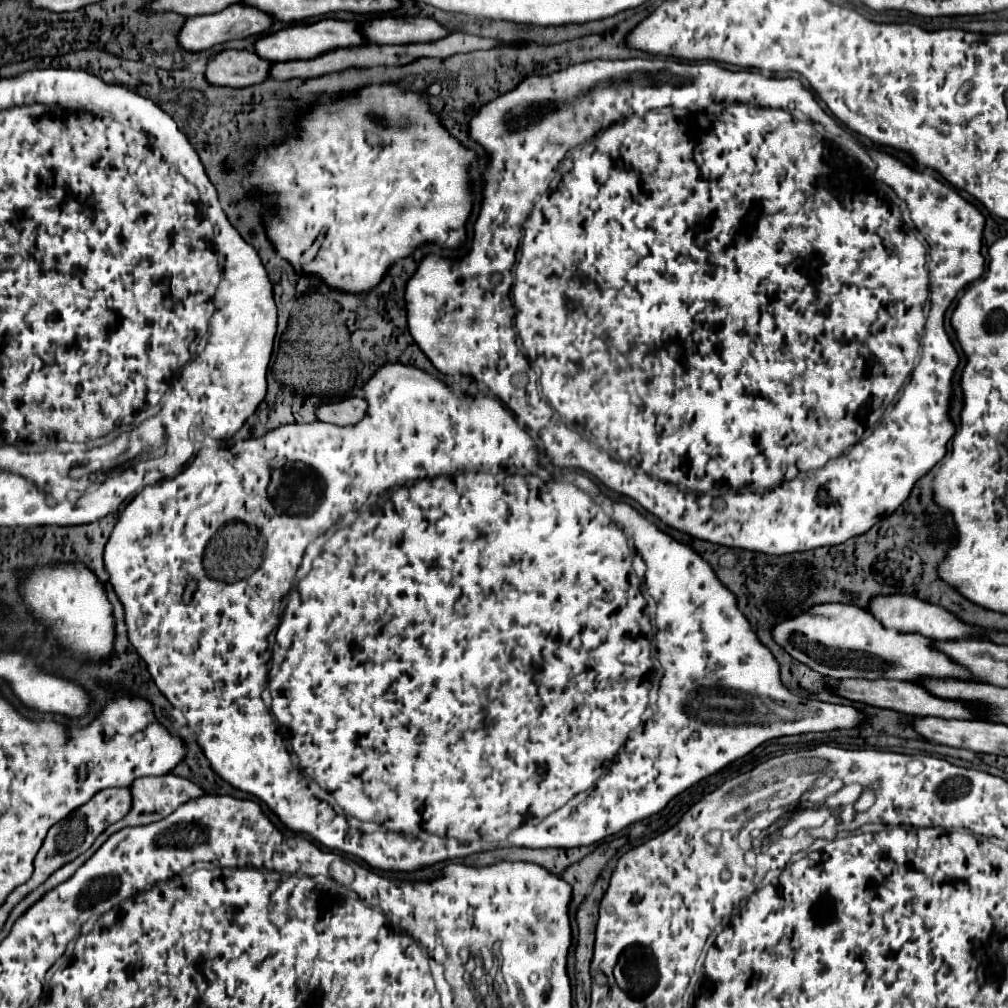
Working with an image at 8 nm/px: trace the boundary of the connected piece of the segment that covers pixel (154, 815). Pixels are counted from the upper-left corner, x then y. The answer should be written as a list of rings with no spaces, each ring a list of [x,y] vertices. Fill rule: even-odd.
[[[172,773],[168,775],[160,775],[160,777],[140,777],[136,779],[132,785],[130,785],[130,791],[132,791],[132,809],[128,811],[126,817],[122,817],[120,821],[116,821],[114,825],[110,825],[104,835],[112,835],[124,827],[130,827],[130,825],[148,825],[148,823],[154,823],[154,821],[160,821],[164,817],[168,817],[170,813],[174,813],[182,803],[190,801],[190,799],[196,799],[200,795],[204,795],[204,791],[194,785],[192,781],[188,779],[182,779],[182,777],[176,777]]]

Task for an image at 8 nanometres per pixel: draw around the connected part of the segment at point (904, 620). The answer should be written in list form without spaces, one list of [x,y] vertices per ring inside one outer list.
[[[896,595],[896,597],[874,597],[870,601],[870,613],[882,621],[886,629],[902,629],[906,633],[924,633],[924,637],[934,637],[936,641],[946,641],[946,639],[964,639],[974,633],[970,625],[962,623],[956,619],[952,613],[946,613],[946,609],[938,609],[938,605],[930,605],[926,601],[906,597],[906,595]]]

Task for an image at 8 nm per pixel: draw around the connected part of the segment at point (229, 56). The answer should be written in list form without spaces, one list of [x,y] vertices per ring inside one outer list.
[[[228,49],[214,57],[206,67],[206,79],[214,85],[250,87],[270,77],[270,61],[260,59],[254,51]]]

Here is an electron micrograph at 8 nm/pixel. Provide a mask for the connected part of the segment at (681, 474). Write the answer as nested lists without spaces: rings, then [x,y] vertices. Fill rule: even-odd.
[[[672,59],[586,61],[546,77],[526,77],[512,91],[482,105],[468,123],[468,135],[488,153],[488,165],[482,173],[482,207],[474,223],[472,249],[466,253],[466,261],[440,255],[420,259],[418,269],[406,283],[408,329],[438,371],[472,375],[502,399],[520,423],[538,433],[554,465],[592,473],[606,487],[638,501],[666,525],[692,537],[766,555],[786,555],[840,545],[866,533],[882,517],[894,513],[908,499],[916,481],[946,455],[946,443],[954,435],[950,401],[960,355],[944,329],[944,313],[956,295],[984,273],[980,249],[986,219],[974,205],[936,177],[912,169],[894,155],[876,149],[864,151],[854,135],[840,137],[846,135],[846,129],[838,127],[824,113],[800,81],[764,77],[750,71],[728,71],[716,63],[678,63]],[[902,203],[908,207],[914,227],[926,239],[928,251],[916,233],[906,227]],[[926,255],[930,255],[930,271],[926,269]],[[930,285],[932,309],[926,321],[924,303],[928,301]],[[920,341],[922,359],[916,367]],[[820,487],[830,493],[834,505],[816,503]]]

